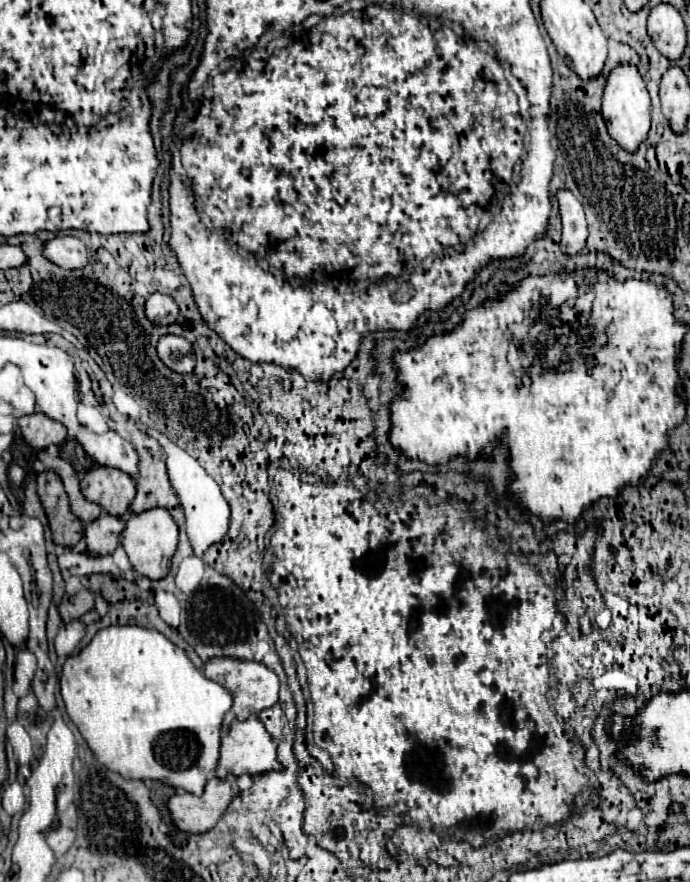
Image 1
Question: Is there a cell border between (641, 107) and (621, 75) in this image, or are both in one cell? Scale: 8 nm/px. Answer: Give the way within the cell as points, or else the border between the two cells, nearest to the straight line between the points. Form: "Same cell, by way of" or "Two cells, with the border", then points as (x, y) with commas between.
Same cell, by way of (637, 105)

